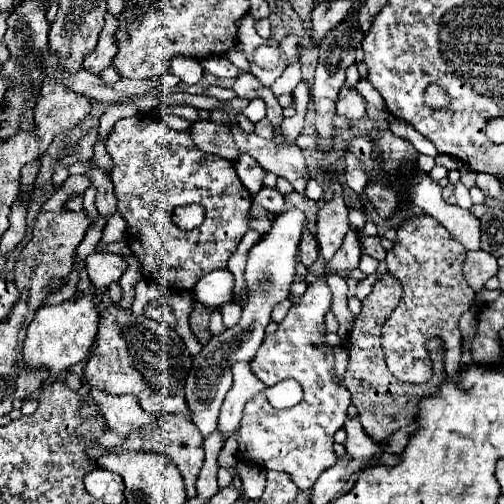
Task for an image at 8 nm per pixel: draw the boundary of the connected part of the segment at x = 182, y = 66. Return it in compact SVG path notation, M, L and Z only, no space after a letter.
M173 57L167 71L171 71L173 75L179 75L181 81L187 85L195 85L203 77L201 63L193 61L193 59L185 59L185 57Z

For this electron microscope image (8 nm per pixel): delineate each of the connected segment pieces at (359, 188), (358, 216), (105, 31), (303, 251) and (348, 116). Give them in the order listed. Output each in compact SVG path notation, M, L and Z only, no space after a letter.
M352 153L345 155L345 161L345 183L347 183L347 187L349 187L353 193L363 195L363 189L367 187L367 181L369 181L369 175L363 173L363 169L357 165L357 159L355 159Z
M349 207L349 221L351 227L355 227L357 231L363 231L363 225L367 221L367 213L363 207Z
M107 13L105 17L105 25L99 33L99 41L97 41L97 47L93 53L89 53L83 61L83 67L89 71L89 73L101 73L115 57L117 53L117 45L115 45L115 39L113 39L113 33L117 31L117 19L115 15Z
M303 227L303 233L301 233L301 243L299 243L299 259L301 263L309 269L313 265L313 261L317 259L319 255L319 245L317 245L317 239L313 237L313 233L309 233L307 227Z
M341 89L337 101L337 115L343 117L349 125L359 123L365 117L365 99L357 91Z

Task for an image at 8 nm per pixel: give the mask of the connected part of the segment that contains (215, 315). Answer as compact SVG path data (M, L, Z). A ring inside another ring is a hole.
M221 307L213 309L213 313L211 313L211 321L209 321L209 329L211 329L213 335L219 335L219 333L225 331L225 325L223 325L223 321L221 321Z

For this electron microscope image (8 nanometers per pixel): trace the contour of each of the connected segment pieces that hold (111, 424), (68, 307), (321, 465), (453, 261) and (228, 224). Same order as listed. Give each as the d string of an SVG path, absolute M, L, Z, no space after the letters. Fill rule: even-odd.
M91 391L91 397L101 405L105 425L115 435L127 435L131 431L141 429L149 421L149 413L145 413L133 395L109 395L103 391Z
M83 295L75 301L65 301L55 307L43 305L41 309L37 309L33 321L27 327L27 337L23 345L25 369L41 369L45 365L49 375L59 375L67 371L67 367L83 361L89 355L91 345L95 343L99 319L95 303L97 299L93 295Z
M325 277L307 287L299 303L295 303L279 329L265 335L255 359L251 361L253 373L263 383L279 383L293 377L303 387L303 399L291 409L275 409L269 405L263 393L247 401L243 419L239 425L239 459L253 461L263 469L285 471L291 475L301 491L313 487L317 477L335 465L337 455L333 451L333 435L347 421L347 407L351 395L345 385L335 381L333 373L333 349L325 343L323 317L331 309L331 291Z
M419 213L401 221L397 243L387 253L387 267L389 273L401 281L403 297L381 329L385 363L397 379L407 383L425 383L431 377L431 361L425 351L427 337L443 339L445 371L455 379L455 371L461 367L461 331L457 321L473 307L475 301L473 289L461 275L463 259L463 245L459 245L443 225L437 225L435 217Z
M155 115L117 121L111 129L107 151L113 159L109 177L119 201L117 211L125 219L118 212L108 219L96 251L104 252L104 245L119 242L129 233L129 249L139 259L143 275L187 291L211 269L227 267L241 237L249 231L251 211L251 193L235 179L233 163L199 151L189 133L173 131ZM185 203L199 203L205 209L205 219L197 229L185 231L173 223L175 207Z

